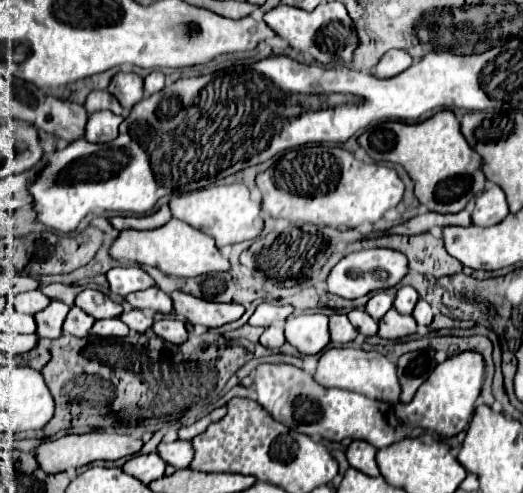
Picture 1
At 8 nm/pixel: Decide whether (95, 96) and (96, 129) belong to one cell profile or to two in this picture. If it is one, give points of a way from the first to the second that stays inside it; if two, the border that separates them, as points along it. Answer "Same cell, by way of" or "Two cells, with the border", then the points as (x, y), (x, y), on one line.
Two cells, with the border (89, 114), (97, 113), (98, 111), (108, 110), (109, 112), (115, 113), (116, 115), (126, 115)

